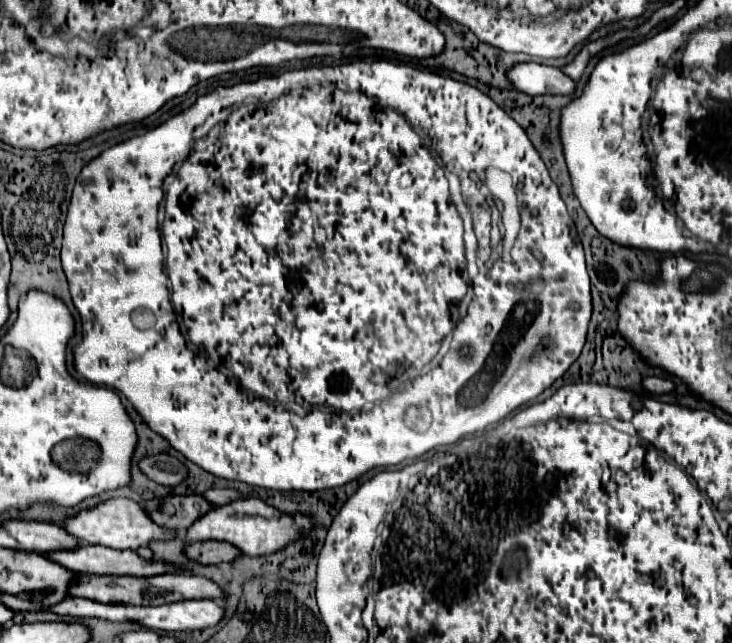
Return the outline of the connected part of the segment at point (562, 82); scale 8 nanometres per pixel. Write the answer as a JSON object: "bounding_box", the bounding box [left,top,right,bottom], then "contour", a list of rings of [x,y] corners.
{"bounding_box":[510,63,576,95],"contour":[[[520,63],[510,71],[514,87],[528,95],[572,95],[576,81],[556,67],[542,63]]]}

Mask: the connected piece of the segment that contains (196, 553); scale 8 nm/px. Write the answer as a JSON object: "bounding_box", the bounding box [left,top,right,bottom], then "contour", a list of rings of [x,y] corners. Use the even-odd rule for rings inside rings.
{"bounding_box":[186,541,242,565],"contour":[[[198,541],[186,547],[186,555],[202,565],[218,565],[234,561],[242,555],[242,551],[224,541]]]}

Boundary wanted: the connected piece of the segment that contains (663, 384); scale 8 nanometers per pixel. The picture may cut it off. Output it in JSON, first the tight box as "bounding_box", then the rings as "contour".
{"bounding_box":[642,377,674,395],"contour":[[[646,377],[642,381],[642,389],[660,395],[660,393],[668,393],[670,389],[674,389],[674,383],[668,379],[660,379],[660,377]]]}

